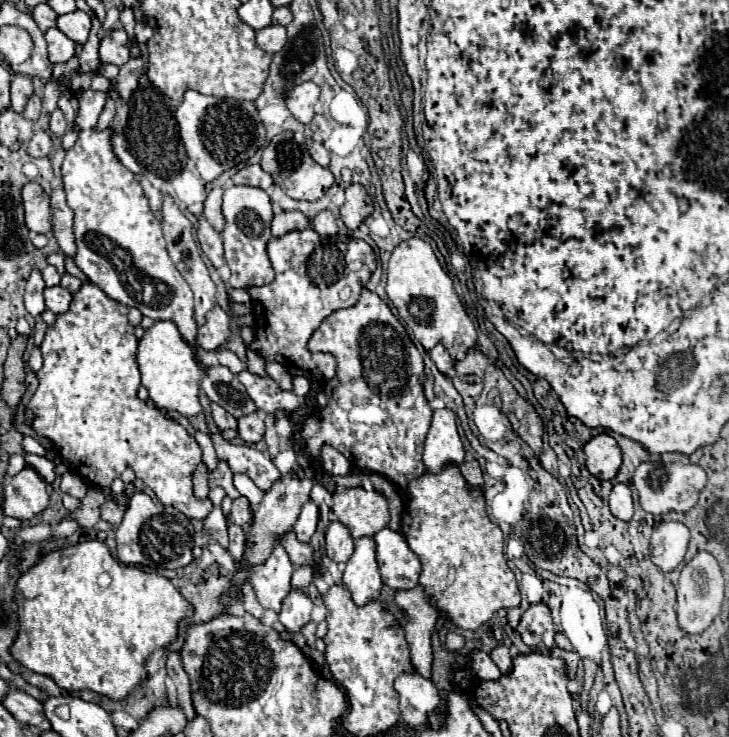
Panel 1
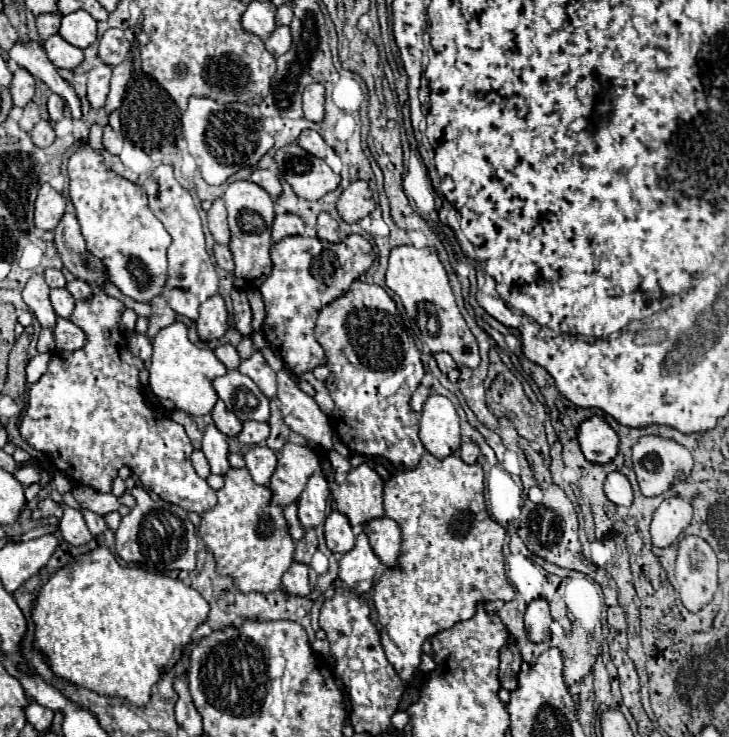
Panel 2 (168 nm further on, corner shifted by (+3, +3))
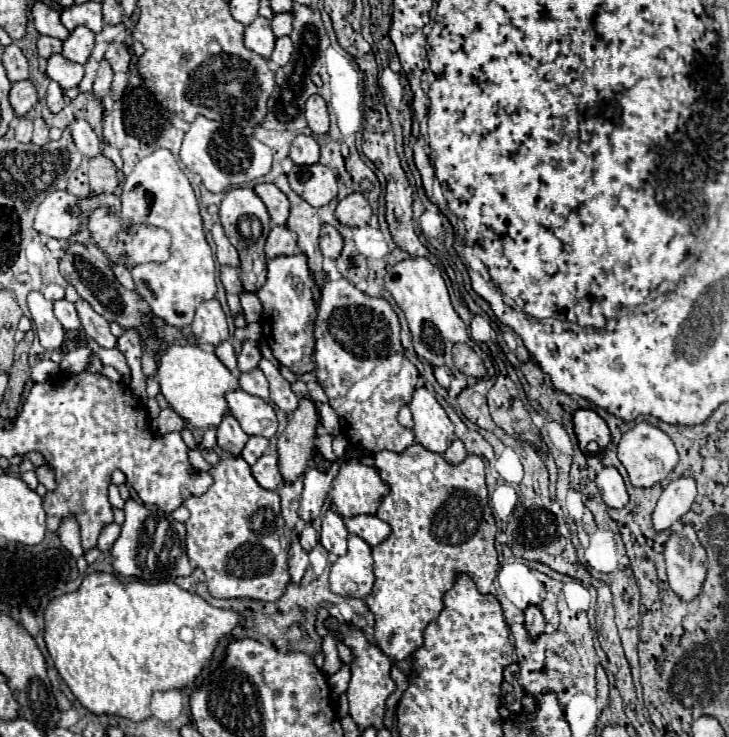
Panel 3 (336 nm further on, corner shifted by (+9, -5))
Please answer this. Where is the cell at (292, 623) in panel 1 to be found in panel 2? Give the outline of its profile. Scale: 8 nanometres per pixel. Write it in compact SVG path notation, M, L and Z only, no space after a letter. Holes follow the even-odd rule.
M292 561L290 569L288 569L288 571L284 573L284 577L282 577L282 589L286 589L286 593L294 593L294 595L306 597L306 595L310 593L308 565L306 565L306 563Z

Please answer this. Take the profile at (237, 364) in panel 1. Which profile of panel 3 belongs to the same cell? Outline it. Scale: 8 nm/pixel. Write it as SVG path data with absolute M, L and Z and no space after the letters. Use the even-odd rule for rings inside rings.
M222 341L218 347L216 347L216 357L232 371L232 373L238 373L238 367L236 367L236 355L234 355L234 349L228 341Z

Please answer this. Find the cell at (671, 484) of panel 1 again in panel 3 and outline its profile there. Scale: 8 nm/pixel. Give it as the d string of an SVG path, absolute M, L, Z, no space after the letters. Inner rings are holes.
M638 423L628 433L624 433L624 437L620 439L618 459L626 467L626 471L630 475L630 483L634 487L648 489L648 487L658 485L664 477L668 477L674 471L674 467L678 465L678 451L676 451L672 439L664 431L660 431L658 427L654 427L650 423Z

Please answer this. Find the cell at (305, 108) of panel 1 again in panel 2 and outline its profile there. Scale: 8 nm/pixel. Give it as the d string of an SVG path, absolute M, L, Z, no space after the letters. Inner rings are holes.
M312 83L304 91L304 117L320 123L324 119L324 85Z

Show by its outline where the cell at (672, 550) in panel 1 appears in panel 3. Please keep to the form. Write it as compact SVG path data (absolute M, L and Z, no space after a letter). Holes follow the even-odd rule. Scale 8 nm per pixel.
M678 479L672 481L658 499L658 505L652 513L652 527L656 533L676 527L684 513L688 513L690 505L696 499L696 483L694 479Z

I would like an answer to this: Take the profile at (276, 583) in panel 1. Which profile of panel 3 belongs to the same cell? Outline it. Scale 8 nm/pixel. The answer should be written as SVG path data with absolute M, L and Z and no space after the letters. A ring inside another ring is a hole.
M232 457L232 459L220 459L218 465L214 465L210 469L210 475L214 479L212 487L208 489L208 493L204 493L202 497L190 497L188 501L184 501L184 507L190 511L190 519L186 521L186 551L188 551L188 557L190 557L190 563L194 567L200 567L206 575L206 585L208 585L208 591L212 597L216 599L252 599L252 601L276 601L280 597L280 593L284 593L286 585L290 583L288 581L288 567L286 567L286 559L288 559L288 549L290 549L290 543L292 543L292 531L286 529L284 525L284 519L280 515L280 497L278 493L274 491L268 491L268 489L262 489L256 479L252 477L250 473L250 465L242 459L242 457Z

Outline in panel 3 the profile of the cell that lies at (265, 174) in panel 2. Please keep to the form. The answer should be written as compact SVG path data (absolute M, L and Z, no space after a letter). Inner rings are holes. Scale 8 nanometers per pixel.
M262 183L262 185L256 185L254 191L258 193L258 197L264 201L272 221L276 225L286 225L286 219L288 219L288 209L290 209L290 203L288 203L288 197L272 183Z

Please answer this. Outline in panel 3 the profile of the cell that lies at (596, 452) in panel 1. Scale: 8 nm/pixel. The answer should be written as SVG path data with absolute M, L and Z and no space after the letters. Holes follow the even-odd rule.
M580 409L574 413L574 433L578 439L578 447L582 451L586 451L586 445L590 441L596 441L602 451L606 451L610 445L608 425L590 409Z

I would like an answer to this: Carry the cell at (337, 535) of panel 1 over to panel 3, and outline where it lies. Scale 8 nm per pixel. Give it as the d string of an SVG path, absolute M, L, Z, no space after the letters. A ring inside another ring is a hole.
M328 511L322 517L322 531L320 531L322 547L328 553L334 553L340 557L346 553L346 539L348 539L348 531L346 531L344 519L338 513Z

